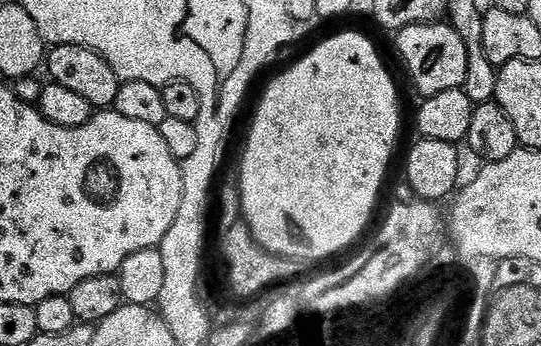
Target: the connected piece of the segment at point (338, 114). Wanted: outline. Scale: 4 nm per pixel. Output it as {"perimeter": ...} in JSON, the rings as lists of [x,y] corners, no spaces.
{"perimeter":[[[347,30],[344,34],[335,34],[315,46],[296,66],[279,74],[267,86],[259,107],[255,110],[255,119],[251,122],[251,131],[247,134],[247,147],[243,150],[243,163],[239,166],[239,198],[237,205],[243,210],[243,219],[249,224],[257,244],[270,254],[282,258],[294,258],[296,263],[319,262],[322,258],[331,258],[342,250],[347,250],[367,230],[371,222],[371,213],[379,202],[379,193],[383,190],[383,181],[387,178],[387,169],[391,166],[391,157],[395,154],[395,141],[399,138],[399,90],[379,55],[379,50],[363,34]]]}

